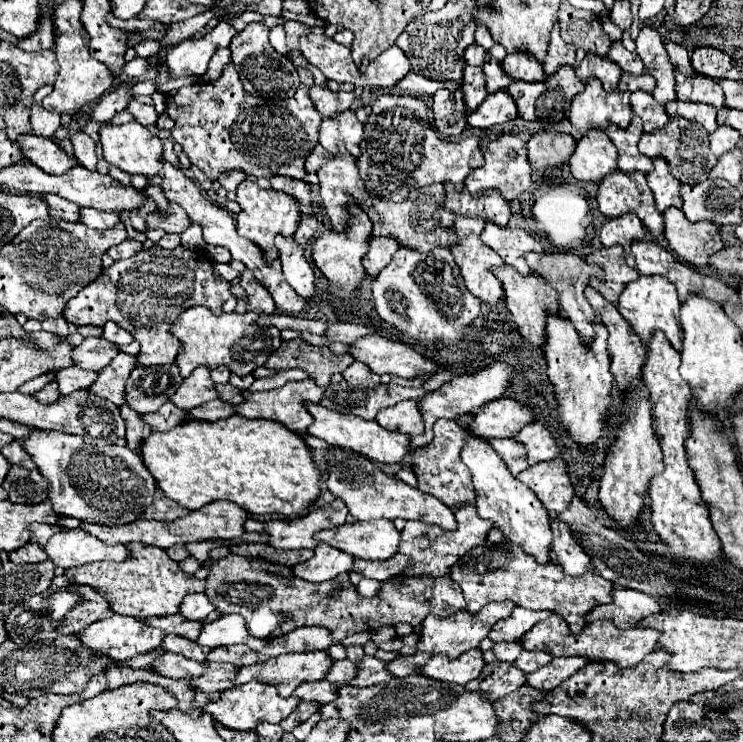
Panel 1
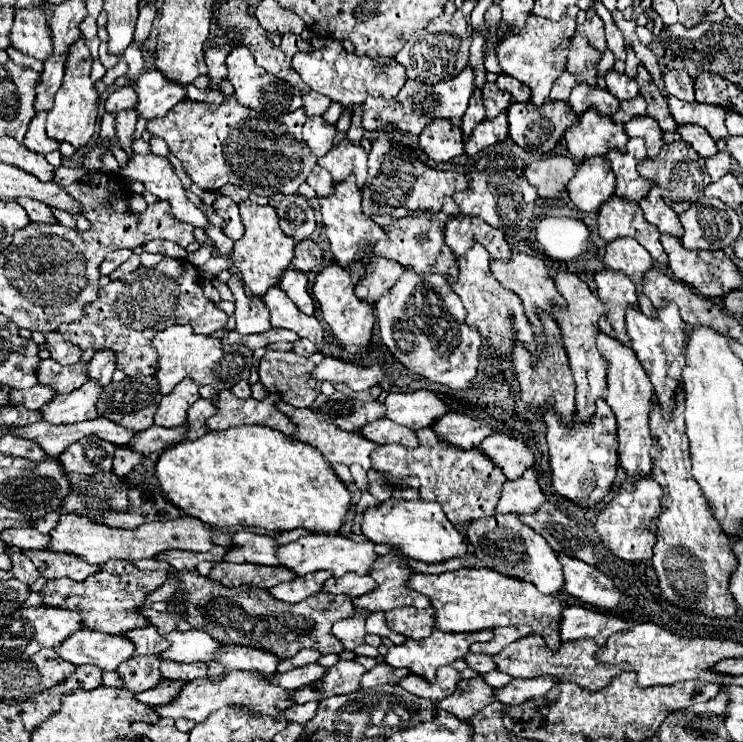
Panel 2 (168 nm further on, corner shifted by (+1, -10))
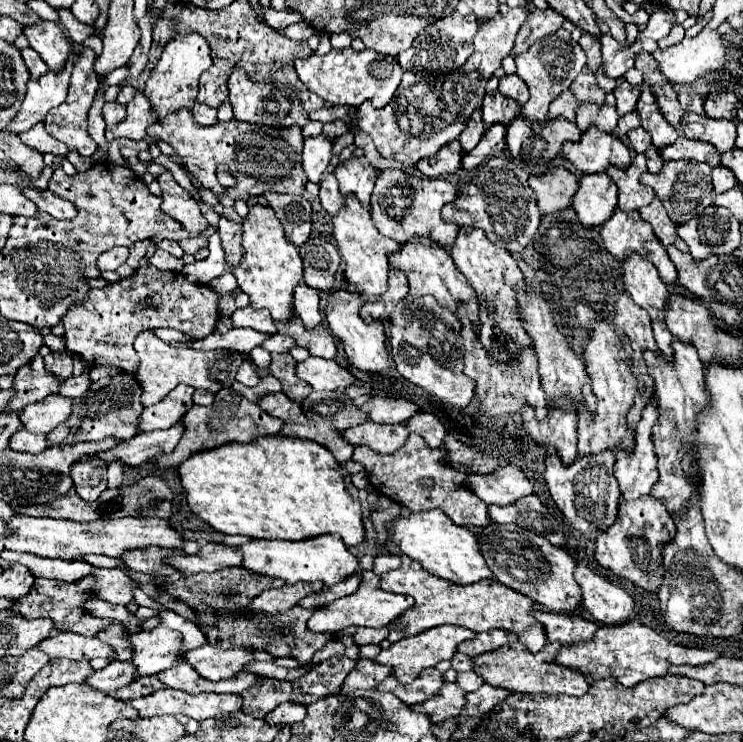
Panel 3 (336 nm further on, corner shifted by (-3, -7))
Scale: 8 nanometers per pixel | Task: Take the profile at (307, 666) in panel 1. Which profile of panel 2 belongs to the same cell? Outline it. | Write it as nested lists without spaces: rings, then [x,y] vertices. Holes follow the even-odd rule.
[[[231,672],[229,676],[225,676],[225,680],[221,680],[221,684],[209,682],[209,678],[193,680],[193,682],[185,684],[171,702],[167,702],[163,706],[153,706],[153,710],[161,718],[173,718],[173,720],[187,718],[187,720],[195,720],[197,724],[205,722],[209,718],[209,714],[217,712],[223,706],[239,706],[239,708],[243,706],[251,714],[267,714],[267,716],[275,718],[281,710],[285,710],[293,704],[291,700],[285,698],[287,694],[289,694],[287,690],[271,684],[267,680],[267,676],[257,676],[253,672]]]

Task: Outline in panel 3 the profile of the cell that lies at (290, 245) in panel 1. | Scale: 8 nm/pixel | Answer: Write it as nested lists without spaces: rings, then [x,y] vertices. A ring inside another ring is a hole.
[[[305,283],[297,285],[293,305],[295,305],[295,313],[301,317],[301,321],[307,329],[311,329],[311,327],[315,327],[323,321],[321,311],[319,311],[319,293],[317,293],[317,289],[309,289],[309,285],[305,285]]]

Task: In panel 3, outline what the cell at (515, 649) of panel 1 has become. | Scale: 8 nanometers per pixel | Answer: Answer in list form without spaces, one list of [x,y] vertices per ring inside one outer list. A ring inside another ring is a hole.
[[[455,653],[451,663],[453,663],[455,671],[469,671],[469,669],[473,669],[473,659],[469,655],[463,655],[463,653]]]

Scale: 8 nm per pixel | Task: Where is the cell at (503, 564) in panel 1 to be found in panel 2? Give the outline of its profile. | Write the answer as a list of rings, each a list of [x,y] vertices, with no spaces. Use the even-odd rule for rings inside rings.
[[[461,568],[443,574],[411,574],[407,580],[407,588],[427,596],[435,610],[435,628],[443,632],[479,632],[479,630],[493,630],[499,626],[517,626],[527,624],[533,628],[533,634],[541,636],[553,652],[561,646],[557,636],[557,620],[561,620],[561,612],[565,604],[557,596],[545,596],[533,588],[533,584],[525,584],[521,580],[511,580],[511,576],[501,576],[489,568]]]

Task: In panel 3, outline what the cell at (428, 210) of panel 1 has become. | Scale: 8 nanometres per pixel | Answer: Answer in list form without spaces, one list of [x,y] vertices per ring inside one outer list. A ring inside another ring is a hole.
[[[415,237],[413,241],[407,241],[401,251],[397,253],[389,253],[389,265],[395,269],[405,271],[407,279],[409,279],[409,289],[415,297],[421,295],[433,295],[443,307],[457,311],[457,303],[463,301],[467,315],[471,321],[479,323],[479,303],[477,303],[477,295],[473,291],[473,287],[467,283],[465,275],[453,265],[453,259],[449,257],[449,253],[437,245],[435,241],[425,241],[425,237]]]

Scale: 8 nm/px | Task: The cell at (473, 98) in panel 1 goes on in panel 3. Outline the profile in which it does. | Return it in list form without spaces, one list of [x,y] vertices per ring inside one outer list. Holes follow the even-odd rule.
[[[477,109],[477,111],[471,115],[471,119],[469,119],[465,131],[459,135],[459,141],[461,141],[463,153],[471,151],[471,149],[479,143],[479,139],[481,139],[483,133],[485,133],[485,123],[481,121],[481,109]]]

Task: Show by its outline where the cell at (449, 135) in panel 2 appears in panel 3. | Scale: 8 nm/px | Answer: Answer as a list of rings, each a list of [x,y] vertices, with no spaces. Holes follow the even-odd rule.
[[[453,139],[445,143],[433,157],[427,157],[417,163],[417,169],[425,177],[443,177],[447,173],[455,173],[461,167],[461,143],[459,139]]]

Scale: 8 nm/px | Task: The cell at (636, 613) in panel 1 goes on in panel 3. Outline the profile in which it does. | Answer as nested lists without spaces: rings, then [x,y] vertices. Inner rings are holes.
[[[535,609],[535,619],[545,627],[549,643],[577,643],[587,641],[597,633],[599,623],[583,619],[575,613],[549,613]]]

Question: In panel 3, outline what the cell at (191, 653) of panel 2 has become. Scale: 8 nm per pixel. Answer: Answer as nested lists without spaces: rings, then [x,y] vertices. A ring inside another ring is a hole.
[[[157,627],[141,631],[131,635],[129,641],[135,649],[135,657],[131,661],[141,675],[155,675],[185,661],[185,653],[181,653],[181,635],[173,633],[173,629]]]

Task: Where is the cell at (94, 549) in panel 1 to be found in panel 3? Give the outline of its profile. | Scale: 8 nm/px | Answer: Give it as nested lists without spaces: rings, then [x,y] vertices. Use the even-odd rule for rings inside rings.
[[[3,551],[3,559],[21,563],[31,569],[35,577],[45,577],[45,579],[61,579],[61,581],[79,581],[85,575],[91,573],[93,565],[87,561],[79,559],[75,563],[67,563],[61,559],[47,559],[47,557],[37,557],[33,553],[17,553],[17,551]]]

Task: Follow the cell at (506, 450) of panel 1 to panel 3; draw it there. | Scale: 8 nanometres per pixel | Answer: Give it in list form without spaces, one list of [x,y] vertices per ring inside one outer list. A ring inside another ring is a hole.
[[[411,433],[407,443],[397,453],[381,455],[381,453],[373,453],[373,449],[355,449],[353,461],[359,461],[365,465],[369,483],[379,493],[391,497],[397,503],[407,505],[413,513],[439,507],[457,525],[485,527],[491,523],[487,505],[475,493],[469,493],[469,489],[465,489],[465,485],[461,485],[461,481],[465,481],[465,477],[471,477],[471,473],[453,469],[453,465],[447,463],[445,449],[431,449],[429,445],[425,445],[425,441],[421,441],[421,437],[417,433]],[[423,477],[431,477],[435,485],[431,489],[427,489],[425,485],[421,485]]]

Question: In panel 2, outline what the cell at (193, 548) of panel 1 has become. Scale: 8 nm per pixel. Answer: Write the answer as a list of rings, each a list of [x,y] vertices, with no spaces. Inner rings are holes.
[[[185,550],[163,552],[163,554],[157,556],[157,560],[167,562],[177,572],[181,572],[181,570],[193,570],[197,566],[197,554],[195,552],[185,552]]]

